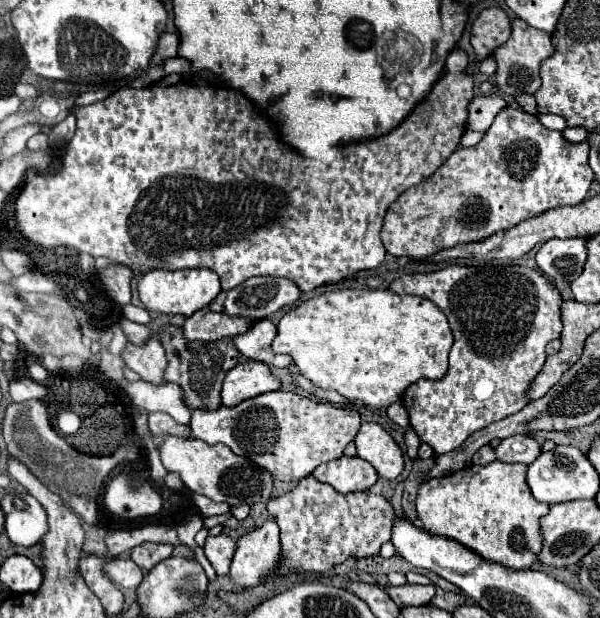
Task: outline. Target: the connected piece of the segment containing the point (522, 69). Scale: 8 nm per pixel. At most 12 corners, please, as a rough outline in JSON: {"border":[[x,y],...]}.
{"border":[[511,20],[509,40],[493,52],[497,88],[535,94],[551,36]]}

